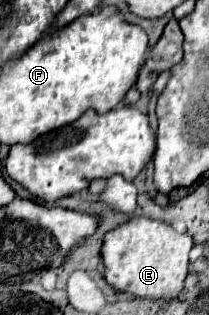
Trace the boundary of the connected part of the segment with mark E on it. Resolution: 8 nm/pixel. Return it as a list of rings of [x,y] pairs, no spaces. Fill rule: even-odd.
[[[134,217],[118,229],[110,231],[100,249],[104,263],[104,279],[114,291],[130,293],[138,299],[176,299],[184,289],[188,275],[188,253],[192,249],[192,237],[178,233],[172,225],[150,219]]]

